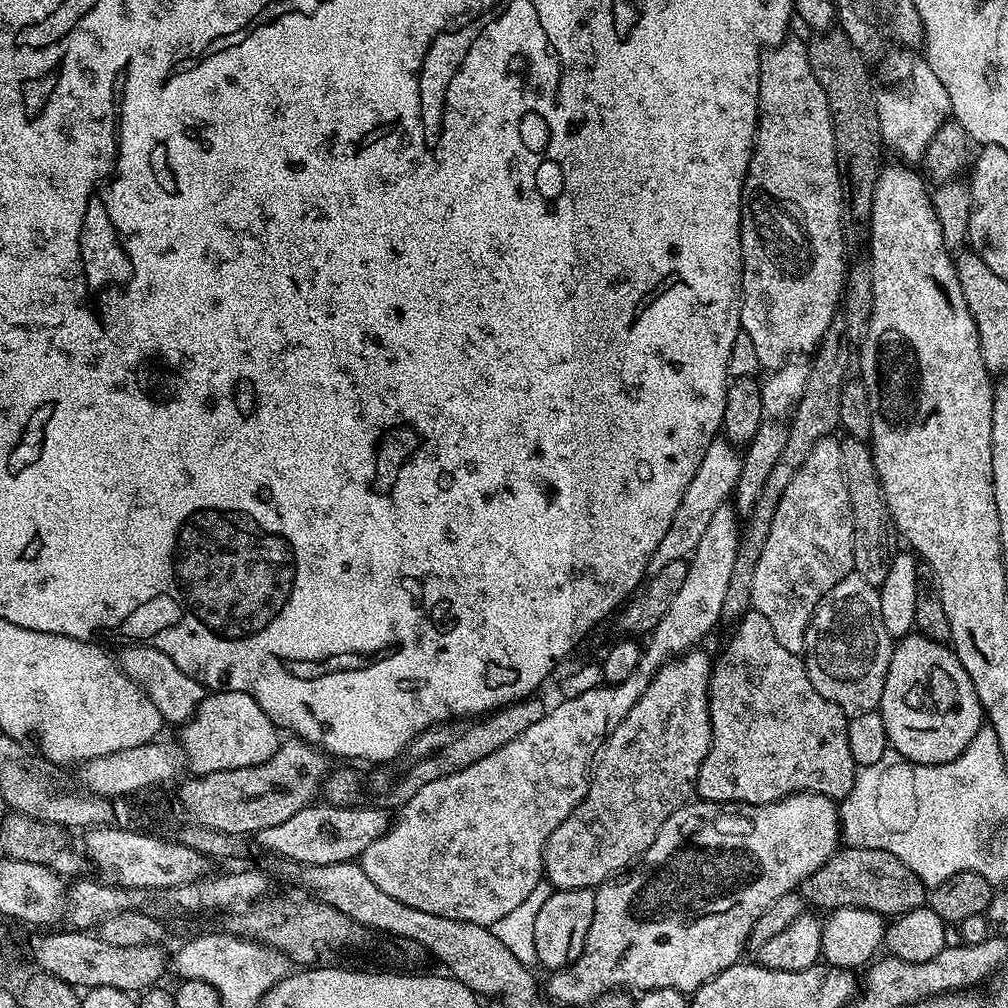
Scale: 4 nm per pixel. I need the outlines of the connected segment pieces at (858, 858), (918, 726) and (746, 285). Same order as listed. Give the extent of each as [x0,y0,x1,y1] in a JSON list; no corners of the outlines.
[[802,846,926,918],[878,634,986,764],[740,38,846,370]]

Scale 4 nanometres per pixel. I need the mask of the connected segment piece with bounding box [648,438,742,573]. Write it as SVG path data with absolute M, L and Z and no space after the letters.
M717 438L710 442L710 446L706 446L702 463L698 466L694 479L690 481L690 486L686 486L686 494L682 494L678 510L674 510L674 522L670 522L670 530L666 530L662 542L658 542L658 550L654 550L650 558L649 573L660 572L662 566L667 566L669 562L688 560L691 557L692 551L702 539L702 533L710 527L718 506L729 503L741 470L742 456L737 445L728 443L727 439Z

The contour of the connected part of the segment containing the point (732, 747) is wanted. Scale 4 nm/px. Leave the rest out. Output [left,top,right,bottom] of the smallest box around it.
[695,610,858,806]

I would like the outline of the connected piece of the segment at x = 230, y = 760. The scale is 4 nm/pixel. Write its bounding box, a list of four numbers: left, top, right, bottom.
[182,690,282,776]

